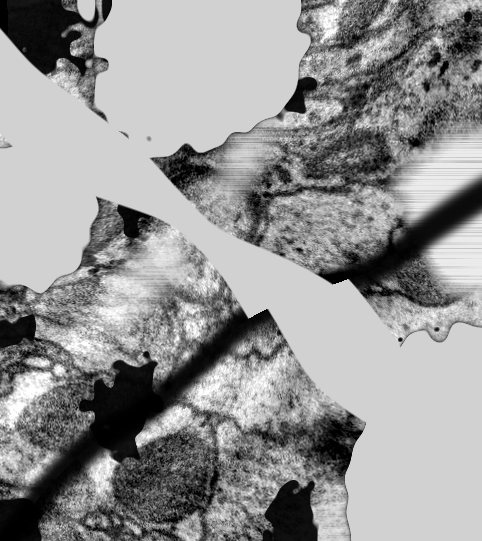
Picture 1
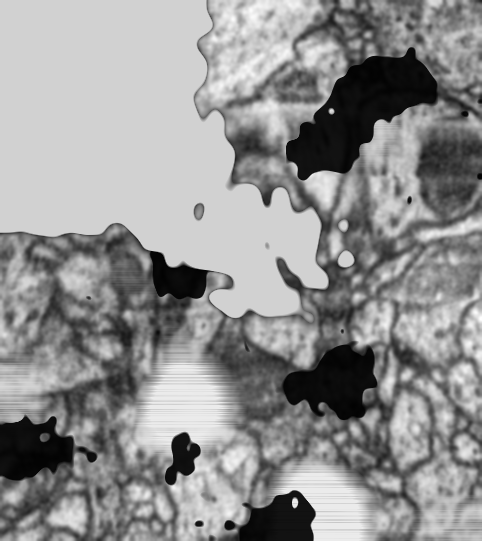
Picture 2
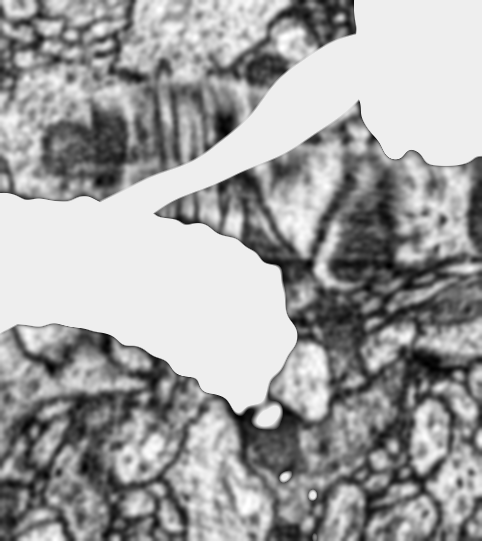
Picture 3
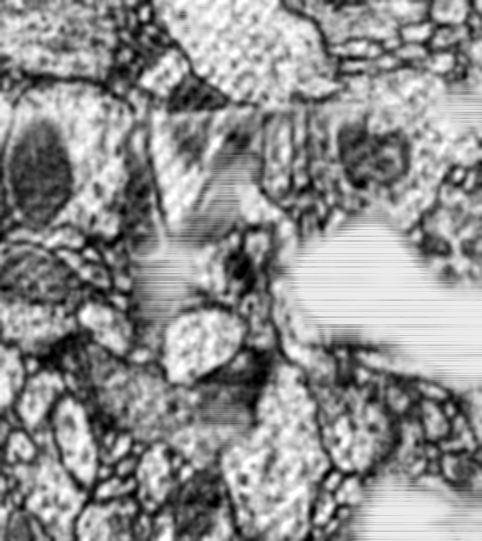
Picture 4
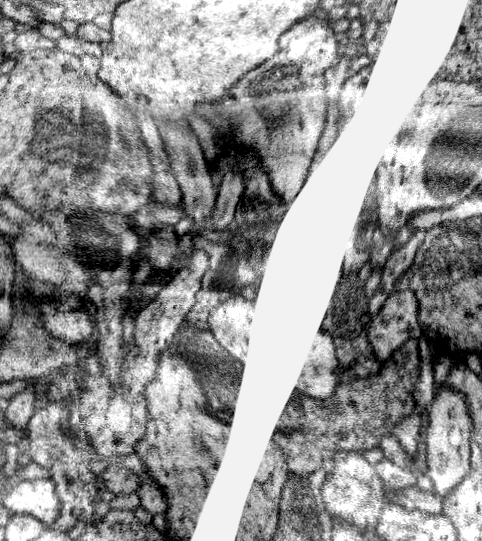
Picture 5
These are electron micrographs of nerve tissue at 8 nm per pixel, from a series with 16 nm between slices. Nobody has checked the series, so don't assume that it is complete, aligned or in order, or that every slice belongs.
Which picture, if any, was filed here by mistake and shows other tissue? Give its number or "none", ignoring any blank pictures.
1

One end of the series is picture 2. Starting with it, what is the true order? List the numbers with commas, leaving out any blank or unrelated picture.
2, 5, 3, 4

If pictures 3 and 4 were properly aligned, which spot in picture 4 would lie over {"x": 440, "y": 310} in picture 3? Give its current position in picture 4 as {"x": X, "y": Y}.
{"x": 60, "y": 289}

